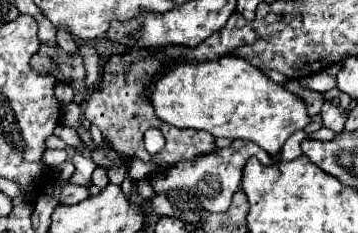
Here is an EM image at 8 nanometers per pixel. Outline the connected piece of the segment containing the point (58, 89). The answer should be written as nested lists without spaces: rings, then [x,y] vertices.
[[[57,83],[54,92],[56,99],[62,106],[68,105],[74,100],[74,90],[67,83]]]

